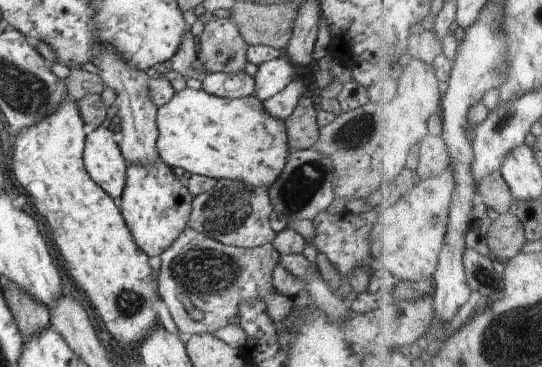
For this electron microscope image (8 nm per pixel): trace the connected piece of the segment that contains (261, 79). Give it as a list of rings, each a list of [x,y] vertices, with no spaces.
[[[282,55],[262,63],[254,76],[254,96],[261,102],[282,91],[292,80],[297,78],[296,65]]]

